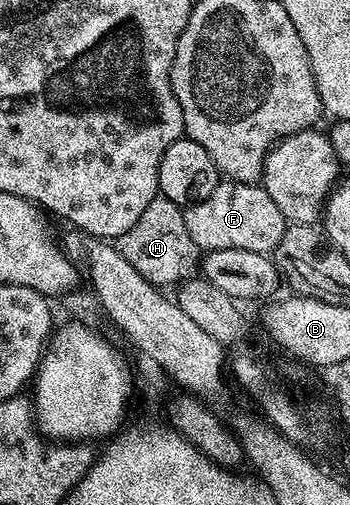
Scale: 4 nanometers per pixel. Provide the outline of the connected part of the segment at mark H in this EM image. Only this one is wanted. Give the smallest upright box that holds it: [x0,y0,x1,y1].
[116,194,200,288]

